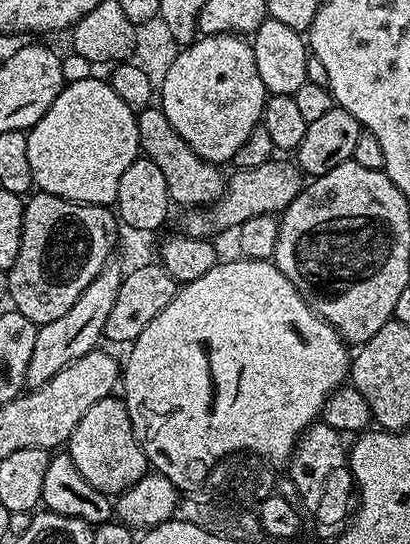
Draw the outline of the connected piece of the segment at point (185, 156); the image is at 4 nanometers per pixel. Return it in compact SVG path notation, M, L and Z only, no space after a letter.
M149 106L138 113L138 138L140 139L140 151L158 170L162 170L162 175L166 178L168 187L168 199L173 205L181 204L181 209L191 210L193 208L203 208L210 205L223 194L226 187L226 176L217 165L208 163L190 146L186 146L186 138L170 126L170 118L159 106Z

